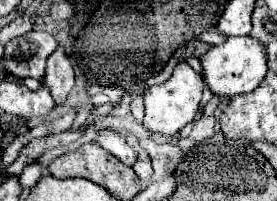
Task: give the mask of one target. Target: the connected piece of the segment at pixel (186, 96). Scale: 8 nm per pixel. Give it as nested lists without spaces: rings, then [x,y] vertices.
[[[187,62],[177,64],[173,76],[167,82],[153,86],[145,92],[145,118],[143,118],[145,130],[165,136],[175,136],[187,122],[195,118],[201,104],[201,92],[203,92],[201,74],[197,74]]]

